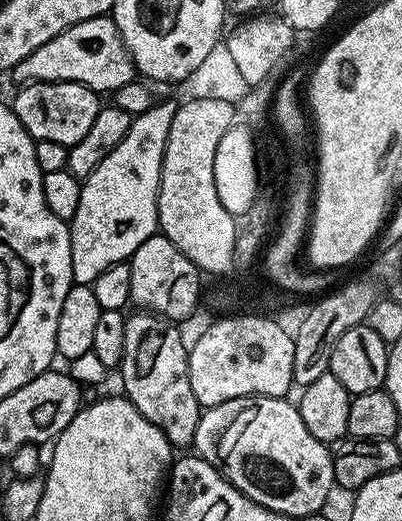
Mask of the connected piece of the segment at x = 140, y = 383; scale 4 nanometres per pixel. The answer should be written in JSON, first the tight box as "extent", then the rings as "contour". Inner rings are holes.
{"extent":[118,311,202,447],"contour":[[[136,311],[126,323],[126,351],[122,351],[122,363],[118,370],[123,392],[134,407],[150,423],[154,423],[166,435],[174,447],[192,445],[198,427],[202,406],[190,391],[188,374],[189,346],[177,326],[158,313]]]}

